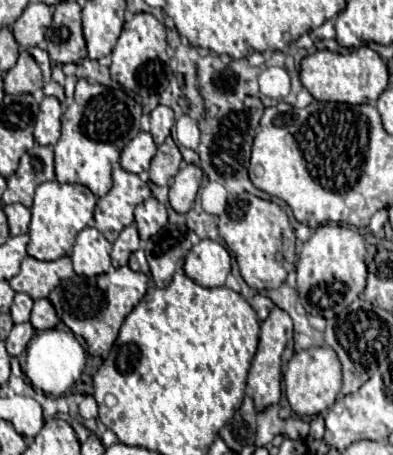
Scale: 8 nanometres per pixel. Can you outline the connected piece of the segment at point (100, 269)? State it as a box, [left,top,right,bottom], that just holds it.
[72,227,112,275]

